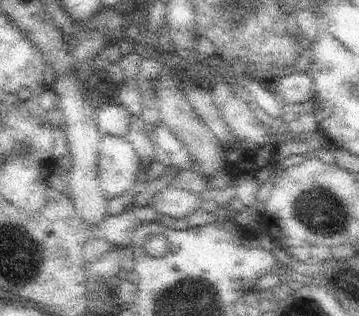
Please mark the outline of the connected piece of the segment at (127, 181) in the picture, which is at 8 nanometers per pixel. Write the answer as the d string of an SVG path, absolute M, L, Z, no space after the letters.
M111 134L101 138L98 152L98 176L101 188L109 198L117 198L129 193L129 189L138 181L137 174L142 167L137 151L127 138L119 138Z

